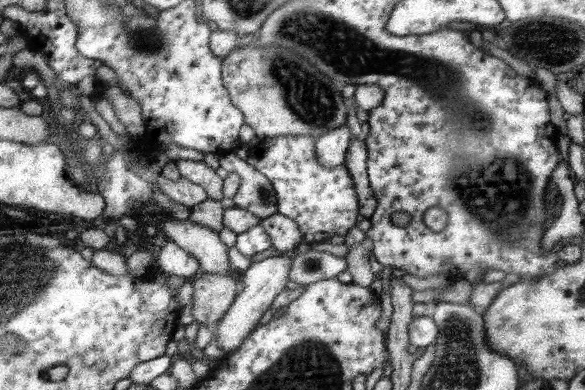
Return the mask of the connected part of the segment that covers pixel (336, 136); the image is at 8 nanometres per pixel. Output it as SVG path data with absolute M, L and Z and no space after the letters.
M346 124L321 135L316 139L317 160L325 167L345 165L345 157L349 153L349 143L352 139Z

